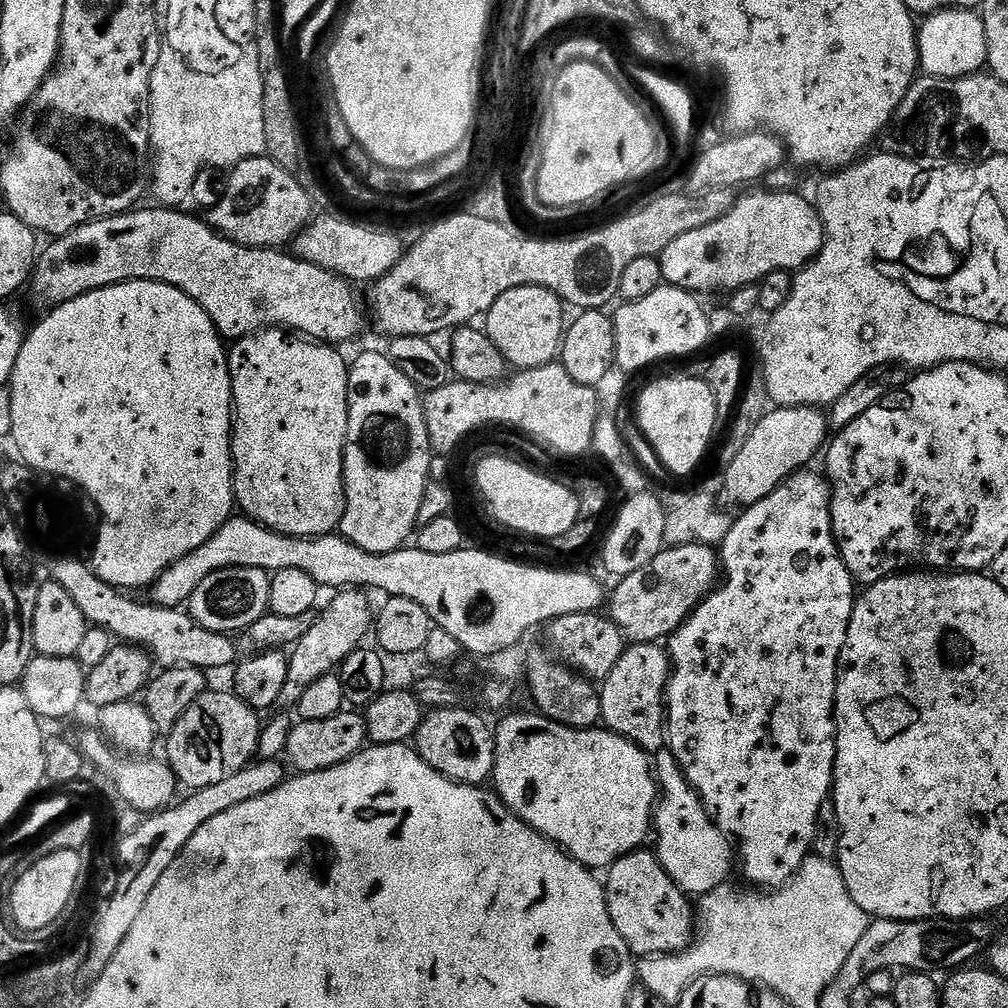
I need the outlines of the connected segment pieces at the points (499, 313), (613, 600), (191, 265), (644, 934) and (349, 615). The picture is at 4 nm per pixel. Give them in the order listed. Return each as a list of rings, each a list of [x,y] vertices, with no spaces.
[[[518,286],[514,290],[506,290],[506,294],[502,294],[498,302],[494,302],[494,306],[486,314],[486,321],[488,320],[486,333],[513,369],[523,370],[546,366],[559,357],[561,345],[564,342],[566,333],[564,311],[566,311],[564,301],[559,300],[550,290],[538,286]]]
[[[674,544],[617,584],[606,604],[610,619],[632,644],[664,642],[717,587],[718,552],[711,544]]]
[[[151,206],[152,208],[137,207],[131,212],[124,212],[120,216],[108,216],[105,220],[95,220],[89,224],[83,224],[68,232],[64,236],[57,236],[51,241],[52,244],[48,249],[39,253],[36,261],[36,267],[30,277],[30,288],[36,291],[36,296],[42,303],[47,306],[55,306],[65,304],[74,298],[78,298],[82,294],[90,294],[99,288],[105,288],[111,284],[124,284],[128,280],[153,280],[154,282],[162,282],[174,286],[178,290],[182,290],[190,298],[194,298],[194,302],[198,302],[198,306],[202,306],[202,310],[206,310],[206,314],[210,314],[210,318],[216,323],[216,329],[219,330],[221,337],[225,341],[235,342],[241,340],[244,336],[252,336],[261,329],[279,326],[285,330],[295,330],[299,335],[305,338],[311,338],[317,342],[331,344],[333,346],[341,346],[347,340],[352,340],[364,328],[364,320],[366,324],[366,316],[360,313],[360,300],[356,297],[357,289],[353,287],[349,281],[343,276],[336,276],[333,272],[322,270],[322,266],[314,266],[310,262],[297,258],[295,255],[289,254],[287,251],[277,250],[275,248],[247,248],[241,244],[235,244],[232,240],[227,240],[225,236],[220,235],[207,219],[191,216],[190,213],[184,212],[188,210],[177,210],[174,208],[165,208],[163,206]]]
[[[641,850],[618,858],[606,869],[603,886],[610,922],[614,922],[614,930],[622,934],[633,957],[671,956],[687,948],[697,935],[693,901],[677,886],[674,878],[666,874],[655,851]]]
[[[349,588],[335,593],[336,596],[324,608],[324,613],[313,619],[310,630],[291,649],[288,656],[286,682],[282,685],[282,694],[278,694],[276,708],[281,713],[291,713],[299,705],[302,694],[318,682],[318,678],[331,676],[344,663],[345,658],[354,654],[356,648],[369,639],[374,628],[374,604],[368,601],[369,593],[358,588]]]

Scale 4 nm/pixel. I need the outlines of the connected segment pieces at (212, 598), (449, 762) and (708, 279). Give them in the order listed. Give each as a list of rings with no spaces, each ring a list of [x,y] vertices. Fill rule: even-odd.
[[[227,568],[210,574],[204,579],[202,586],[194,590],[192,599],[188,601],[187,611],[206,630],[227,632],[229,634],[243,633],[258,618],[262,618],[269,611],[270,602],[270,576],[262,570],[249,568]]]
[[[434,708],[425,715],[414,737],[416,753],[438,774],[459,784],[483,785],[491,781],[496,757],[493,725],[468,708]],[[485,780],[485,781],[484,781]]]
[[[748,190],[743,193],[733,204],[730,211],[722,218],[718,218],[714,222],[710,222],[710,226],[702,226],[698,230],[690,230],[690,234],[682,234],[682,238],[678,238],[675,242],[670,242],[670,246],[666,246],[664,255],[659,257],[662,266],[662,274],[664,275],[664,283],[673,284],[676,288],[681,288],[693,294],[701,294],[700,292],[736,292],[739,288],[748,288],[759,285],[760,281],[765,280],[770,274],[775,272],[795,273],[806,264],[812,263],[816,255],[820,253],[820,248],[824,244],[824,224],[820,220],[820,213],[813,201],[808,200],[804,196],[799,196],[799,191],[791,192],[774,192],[771,190],[763,190],[764,192],[752,192],[756,190]]]

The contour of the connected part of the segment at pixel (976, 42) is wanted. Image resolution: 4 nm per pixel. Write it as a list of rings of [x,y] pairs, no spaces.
[[[948,9],[925,17],[917,29],[921,71],[942,80],[977,75],[988,60],[988,39],[983,17],[971,9]]]

